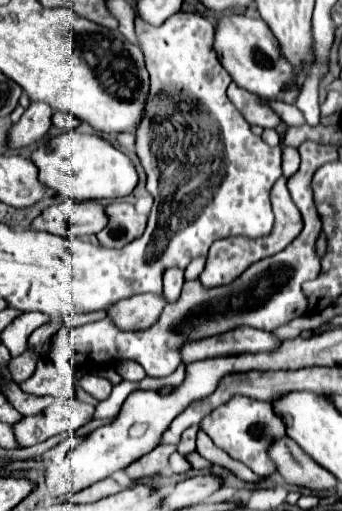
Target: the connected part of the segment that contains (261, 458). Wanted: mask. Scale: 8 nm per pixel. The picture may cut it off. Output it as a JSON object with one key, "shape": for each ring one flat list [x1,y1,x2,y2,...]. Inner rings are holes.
{"shape":[[234,396,230,402,222,404,212,414,208,414,200,422,200,430,206,432,210,436,210,440,218,448,222,448,228,456,246,464,254,474,260,474,260,476,276,474,274,464,268,458,268,446,270,446,270,440,280,438,286,432,284,432,282,420,278,416,274,416,270,402,258,402,252,398]]}

